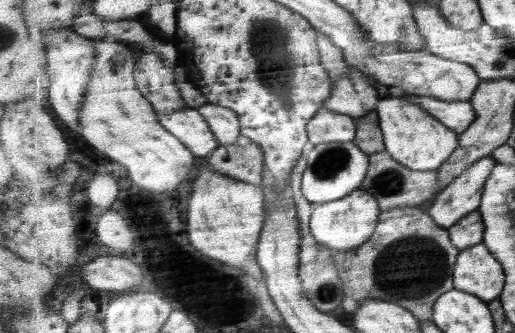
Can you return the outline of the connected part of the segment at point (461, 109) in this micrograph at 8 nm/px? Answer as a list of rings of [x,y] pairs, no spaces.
[[[406,93],[404,96],[424,106],[431,114],[434,114],[434,117],[459,134],[463,134],[478,119],[477,109],[471,100],[448,101],[431,96],[412,96]]]

